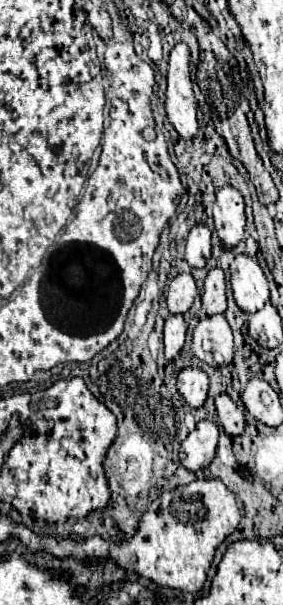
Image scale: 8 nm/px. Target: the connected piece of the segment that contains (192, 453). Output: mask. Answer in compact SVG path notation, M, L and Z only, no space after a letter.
M201 420L197 424L197 428L181 444L181 450L179 450L181 464L189 472L197 472L199 468L207 468L215 458L217 436L219 436L217 426L209 420Z

